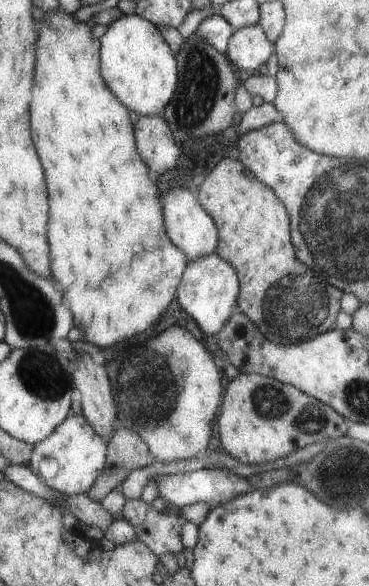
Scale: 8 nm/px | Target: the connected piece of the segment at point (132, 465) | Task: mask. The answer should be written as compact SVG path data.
M129 428L116 430L109 442L106 468L88 490L90 498L102 502L132 472L152 464L152 457L148 443L136 431Z

